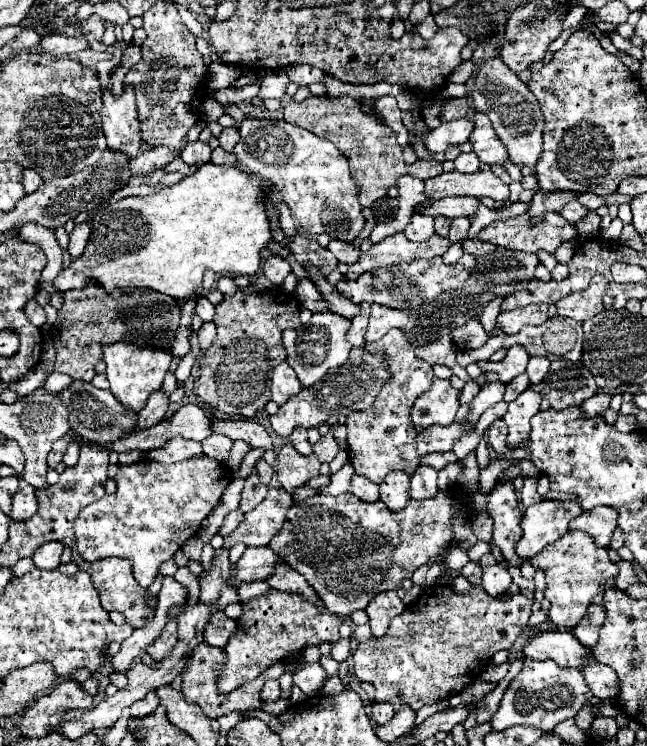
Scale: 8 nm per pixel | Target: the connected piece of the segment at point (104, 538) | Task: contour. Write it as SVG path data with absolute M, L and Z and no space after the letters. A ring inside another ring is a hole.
M208 455L190 457L184 461L172 463L172 465L160 465L154 461L150 461L150 463L138 461L132 465L120 463L118 473L114 477L114 481L118 485L114 497L100 499L80 511L80 515L74 523L76 549L82 555L82 559L86 559L86 561L100 561L104 557L130 559L134 565L136 581L142 583L142 587L150 587L158 573L158 565L162 561L172 559L174 553L182 547L182 543L198 533L202 521L218 505L222 491L230 483L230 477L232 477L232 471Z

